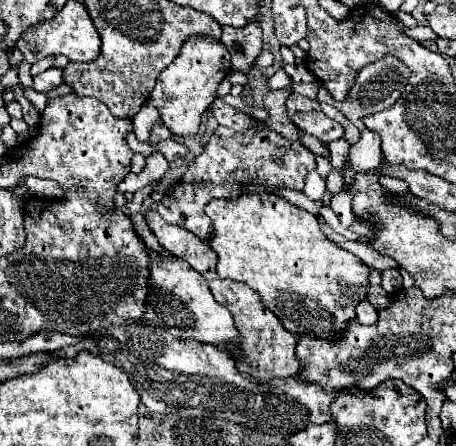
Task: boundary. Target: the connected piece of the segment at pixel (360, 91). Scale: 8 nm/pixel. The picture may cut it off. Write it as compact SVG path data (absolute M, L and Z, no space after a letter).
M384 55L382 59L366 65L358 73L356 83L352 85L352 89L346 95L346 101L342 101L342 103L332 101L332 105L338 111L342 111L354 125L358 125L362 129L364 127L362 119L366 115L374 115L378 111L384 111L384 109L388 109L390 105L394 105L400 99L400 95L402 95L402 91L404 91L404 87L408 83L408 79L410 79L410 69L402 61L398 61L394 55Z

